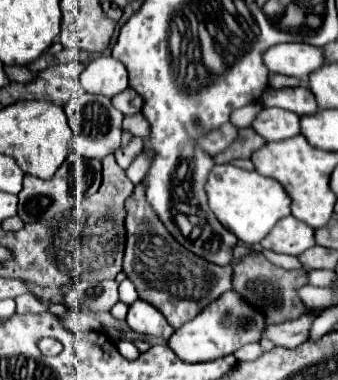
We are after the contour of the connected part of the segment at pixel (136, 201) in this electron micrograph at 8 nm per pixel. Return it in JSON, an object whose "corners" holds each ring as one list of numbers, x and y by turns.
{"corners":[[136,185,132,197,126,201,126,255,124,271,136,285,140,299,152,303,166,321,178,329,200,313,210,299,218,299,224,289,232,289,232,267,214,265,182,247,160,223,144,199,144,187]]}

